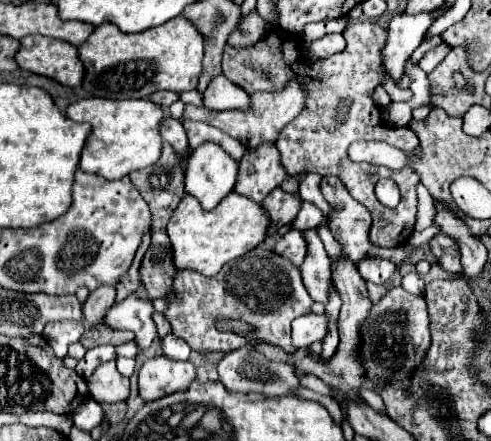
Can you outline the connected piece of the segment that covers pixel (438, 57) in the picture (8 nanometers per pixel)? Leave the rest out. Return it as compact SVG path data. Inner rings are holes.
M443 42L443 44L439 44L435 50L431 50L431 52L427 52L421 60L419 60L419 68L421 70L425 70L425 72L433 72L435 70L435 66L449 54L449 46Z

